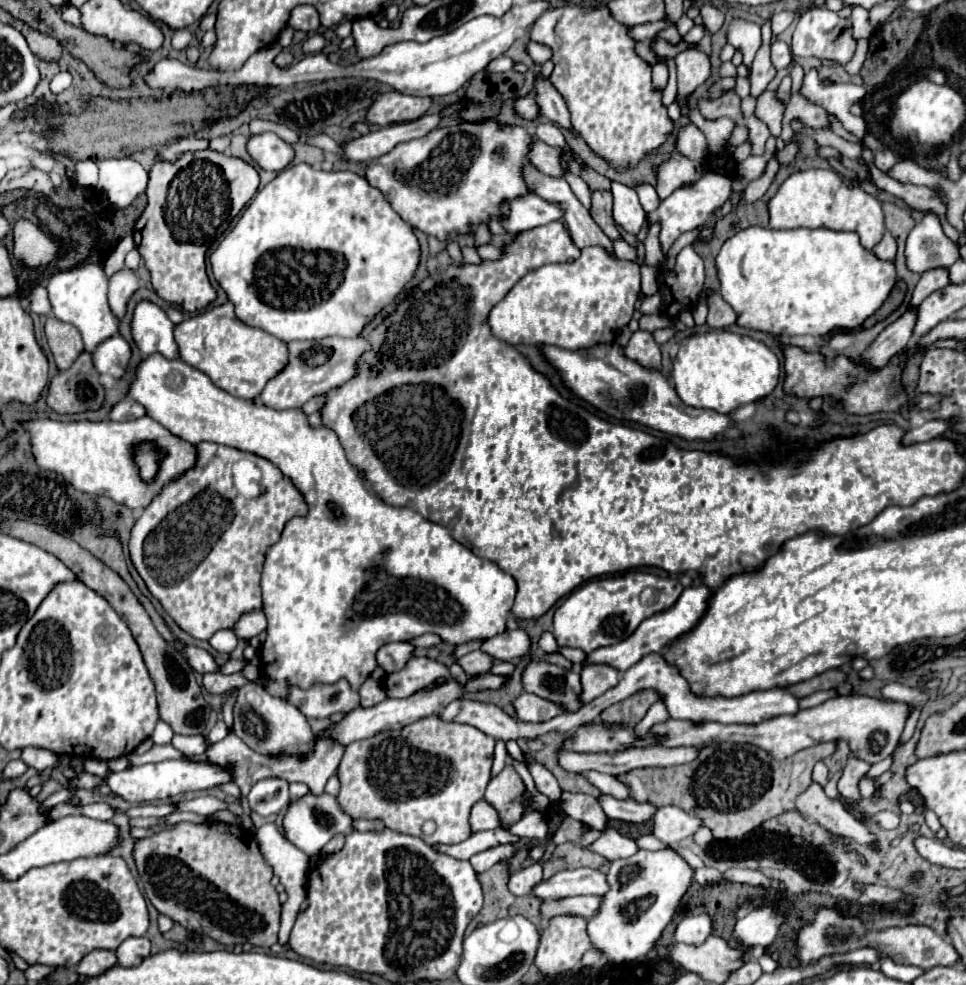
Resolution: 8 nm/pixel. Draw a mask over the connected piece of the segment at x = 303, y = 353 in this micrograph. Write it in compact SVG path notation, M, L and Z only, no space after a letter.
M328 337L320 341L292 341L288 343L288 351L290 351L288 367L284 367L284 371L280 371L276 379L268 381L268 387L264 387L260 399L264 405L272 409L302 407L312 395L326 393L354 379L358 375L360 357L370 349L372 345L368 343L366 337L356 337L356 339Z

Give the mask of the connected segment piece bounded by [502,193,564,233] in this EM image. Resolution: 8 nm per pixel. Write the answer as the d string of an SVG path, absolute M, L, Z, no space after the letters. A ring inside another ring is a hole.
M526 195L524 199L516 199L512 203L512 215L502 223L510 233L522 233L540 225L548 225L552 221L560 221L564 211L538 195Z

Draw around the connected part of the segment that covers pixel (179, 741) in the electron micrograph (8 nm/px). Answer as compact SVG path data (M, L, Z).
M176 735L172 739L172 745L182 751L184 755L202 755L206 753L208 745L204 743L204 735L192 735L192 737L184 737L184 735Z

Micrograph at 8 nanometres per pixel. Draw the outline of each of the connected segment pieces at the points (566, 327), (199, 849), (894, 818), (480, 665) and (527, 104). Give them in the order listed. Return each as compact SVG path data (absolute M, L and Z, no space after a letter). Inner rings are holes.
M590 245L582 249L582 255L576 261L550 263L538 269L530 269L502 301L498 301L488 313L488 327L492 335L510 345L558 345L564 349L582 349L596 343L610 343L616 337L616 331L622 325L628 325L634 313L634 303L640 295L640 265L636 261L622 261L608 253L602 245Z
M176 823L172 831L160 831L150 839L140 839L134 849L134 859L150 903L188 931L208 935L222 945L252 943L256 947L270 947L278 943L280 901L272 885L274 873L248 829L228 823Z
M878 811L874 817L872 817L882 829L898 829L900 825L900 817L892 811Z
M476 649L476 651L470 651L468 655L460 657L458 663L466 671L466 675L474 675L474 673L486 673L486 671L490 671L492 665L494 665L494 659L488 653L484 653L482 649Z
M532 89L530 93L526 93L524 97L514 99L514 113L526 121L538 121L542 117L540 107L536 103L536 91Z

